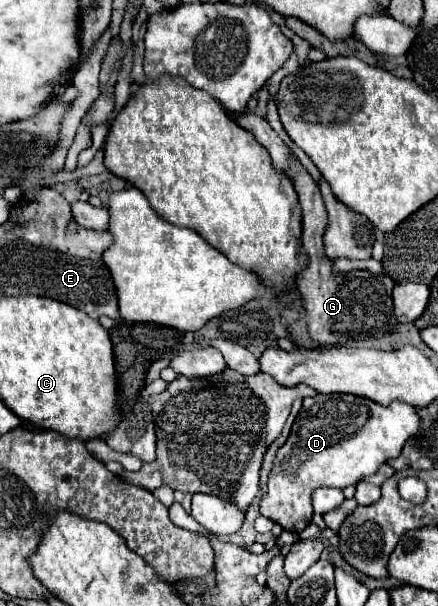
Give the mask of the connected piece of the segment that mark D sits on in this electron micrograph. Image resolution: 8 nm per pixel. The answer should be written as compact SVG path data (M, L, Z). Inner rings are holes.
M317 394L313 398L303 400L303 408L297 414L291 434L287 442L279 448L275 456L273 470L269 474L269 490L261 498L261 514L289 532L303 532L307 524L311 524L313 518L313 506L311 506L311 494L317 488L347 488L355 486L359 480L365 480L373 476L381 464L385 464L391 458L397 458L409 438L417 434L419 430L419 414L413 406L405 402L393 402L393 406L381 406L373 400L367 400L363 396L353 394Z

